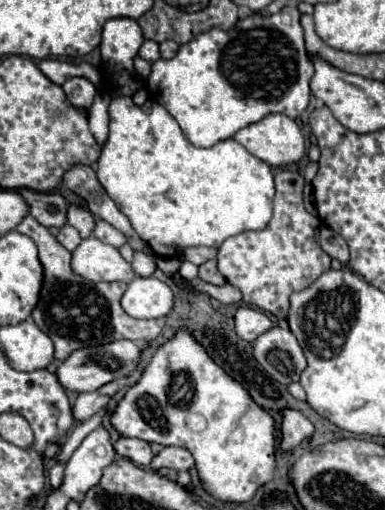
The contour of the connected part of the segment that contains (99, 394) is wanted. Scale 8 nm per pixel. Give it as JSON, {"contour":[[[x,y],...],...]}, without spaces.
{"contour":[[[110,382],[110,384],[98,388],[94,392],[82,392],[82,394],[78,394],[78,398],[76,398],[74,406],[72,406],[74,420],[76,422],[86,422],[88,418],[92,418],[98,410],[102,410],[110,402],[112,394],[118,388],[120,388],[118,382]]]}

